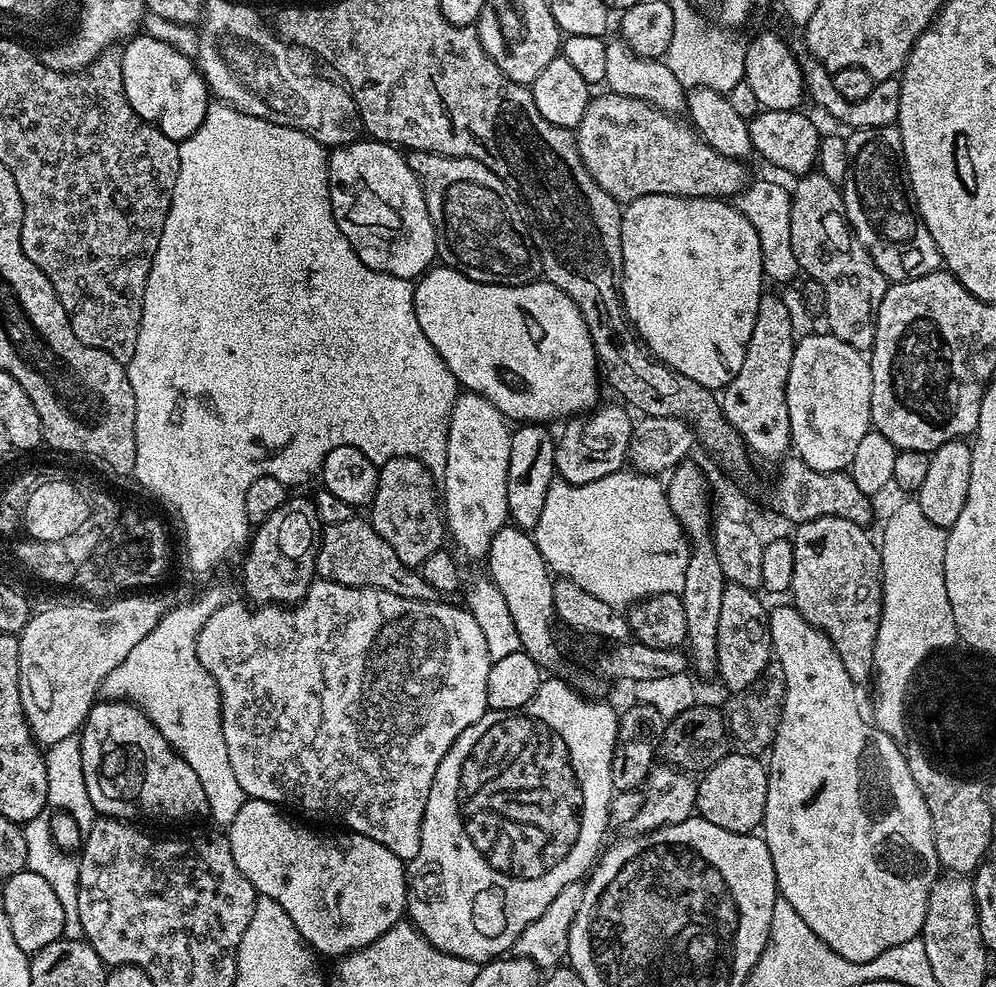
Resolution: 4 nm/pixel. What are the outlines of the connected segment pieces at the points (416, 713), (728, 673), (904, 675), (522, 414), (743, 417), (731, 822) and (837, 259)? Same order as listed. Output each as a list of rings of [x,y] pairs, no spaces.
[[[316,578],[313,579],[307,594],[291,606],[266,604],[252,607],[247,603],[244,605],[224,602],[221,603],[218,610],[214,610],[214,614],[210,614],[210,618],[206,618],[206,626],[202,626],[196,639],[198,662],[202,662],[202,666],[206,666],[206,670],[212,675],[220,691],[220,717],[222,718],[222,734],[226,738],[226,754],[230,754],[230,766],[234,769],[234,778],[238,778],[238,786],[242,786],[247,799],[270,802],[277,806],[283,806],[285,809],[293,808],[294,811],[301,812],[302,815],[309,816],[312,820],[337,820],[340,823],[337,825],[343,826],[349,832],[357,832],[366,838],[374,838],[374,842],[382,842],[382,846],[386,846],[386,850],[390,850],[399,860],[405,862],[412,860],[414,854],[418,854],[418,846],[422,838],[422,818],[426,814],[426,798],[430,798],[430,786],[434,786],[434,774],[438,770],[442,758],[446,758],[450,746],[454,746],[458,734],[462,734],[462,730],[474,726],[474,722],[478,722],[478,718],[482,718],[485,712],[489,711],[488,699],[486,698],[486,678],[490,678],[492,659],[490,654],[486,654],[486,638],[482,635],[482,629],[479,628],[478,622],[474,622],[467,607],[455,608],[452,604],[440,603],[411,601],[410,598],[402,598],[398,594],[390,594],[386,590],[342,586],[338,582]]]
[[[725,583],[722,590],[722,611],[718,617],[716,676],[732,694],[751,687],[774,656],[768,625],[769,609],[764,608],[763,602],[756,595],[753,589],[737,584]]]
[[[904,498],[904,501],[893,510],[888,516],[888,521],[884,524],[884,533],[878,536],[880,549],[880,561],[882,562],[882,618],[878,626],[878,638],[874,646],[874,685],[876,684],[876,701],[873,702],[872,720],[876,727],[883,730],[885,734],[897,742],[907,739],[907,705],[906,701],[910,695],[910,685],[914,677],[920,671],[925,660],[941,650],[948,650],[953,647],[952,643],[957,643],[958,637],[954,626],[954,614],[950,610],[950,598],[946,594],[946,574],[944,573],[944,563],[946,562],[946,542],[948,533],[942,526],[934,526],[926,514],[922,514],[922,506],[914,498]]]
[[[433,266],[415,281],[412,297],[414,298],[414,314],[418,318],[418,326],[422,326],[422,334],[426,334],[426,338],[430,338],[430,346],[434,346],[434,350],[438,350],[442,362],[446,362],[446,366],[454,374],[457,385],[461,389],[469,392],[479,392],[480,395],[485,396],[509,421],[547,425],[548,420],[561,419],[560,421],[563,421],[565,418],[575,418],[581,414],[587,414],[597,407],[599,400],[596,399],[600,396],[602,376],[596,363],[596,351],[578,306],[567,294],[558,290],[558,286],[548,283],[543,278],[535,280],[532,284],[523,284],[522,286],[479,284],[473,280],[468,280],[464,277],[463,271],[455,266]]]
[[[761,295],[758,302],[758,318],[754,318],[754,330],[746,346],[746,358],[742,358],[742,370],[738,370],[738,374],[734,374],[731,382],[723,388],[719,402],[726,422],[730,422],[734,430],[738,430],[738,434],[744,439],[744,445],[753,457],[761,456],[764,460],[780,462],[789,455],[792,442],[786,406],[786,382],[790,378],[790,362],[794,358],[798,336],[797,333],[792,333],[791,310],[778,297],[768,295]]]
[[[735,750],[699,777],[696,785],[696,812],[706,822],[731,832],[755,833],[764,823],[768,770],[763,759]]]
[[[818,170],[799,177],[795,183],[790,188],[790,246],[799,271],[817,280],[826,294],[823,315],[828,316],[827,331],[850,346],[871,349],[878,306],[890,282],[874,266],[870,254],[852,231],[844,209],[844,193],[838,185]]]

